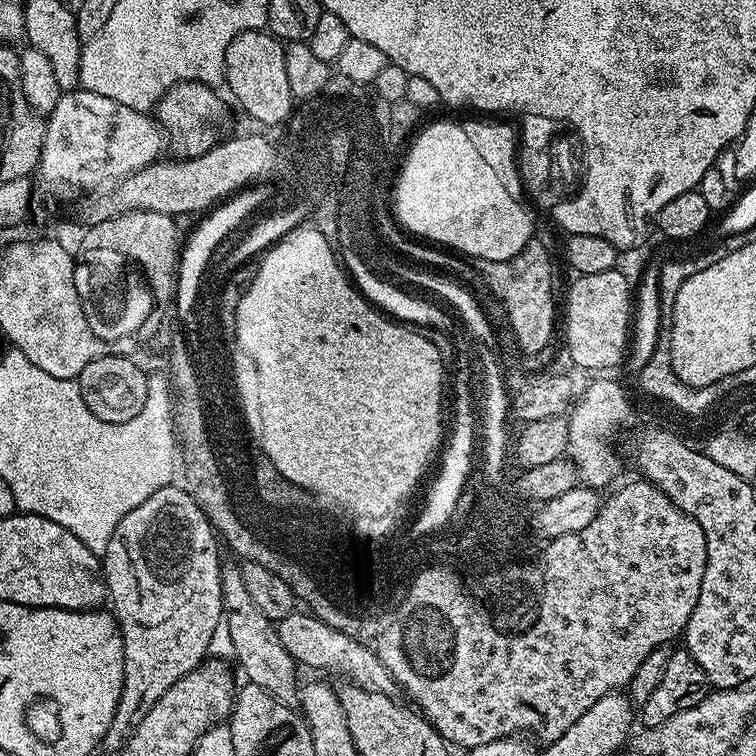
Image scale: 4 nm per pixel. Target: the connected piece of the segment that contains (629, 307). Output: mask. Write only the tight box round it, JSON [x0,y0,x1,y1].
[562,270,634,368]

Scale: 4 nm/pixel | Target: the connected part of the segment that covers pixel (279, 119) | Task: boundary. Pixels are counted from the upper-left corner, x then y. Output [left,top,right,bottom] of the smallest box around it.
[223,28,294,128]

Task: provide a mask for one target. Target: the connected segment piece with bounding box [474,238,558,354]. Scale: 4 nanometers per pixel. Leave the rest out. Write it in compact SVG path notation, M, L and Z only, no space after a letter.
M539 238L529 240L528 245L514 258L509 260L476 260L475 271L485 276L491 295L499 300L510 318L510 326L516 335L521 353L540 352L552 340L552 327L558 324L558 304L552 301L552 260L548 257L548 248Z

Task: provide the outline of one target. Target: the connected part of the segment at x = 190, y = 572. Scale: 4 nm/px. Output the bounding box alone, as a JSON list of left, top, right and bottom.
[102,486,224,753]

